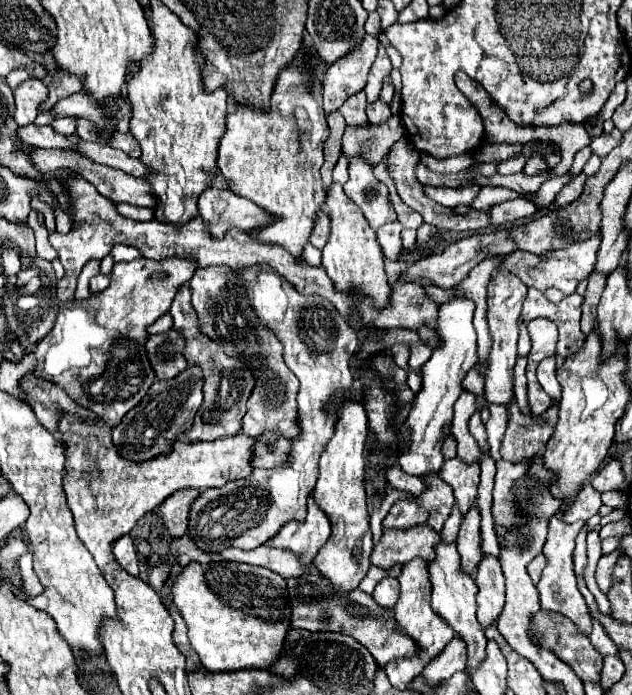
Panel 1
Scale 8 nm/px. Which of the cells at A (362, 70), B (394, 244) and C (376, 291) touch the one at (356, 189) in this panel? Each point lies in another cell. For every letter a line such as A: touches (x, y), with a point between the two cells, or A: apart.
A: apart
B: touches (386, 223)
C: touches (358, 207)

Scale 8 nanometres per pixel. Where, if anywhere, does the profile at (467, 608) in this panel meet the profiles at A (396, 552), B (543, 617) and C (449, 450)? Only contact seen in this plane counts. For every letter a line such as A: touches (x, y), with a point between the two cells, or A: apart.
A: touches (435, 553)
B: apart
C: apart

